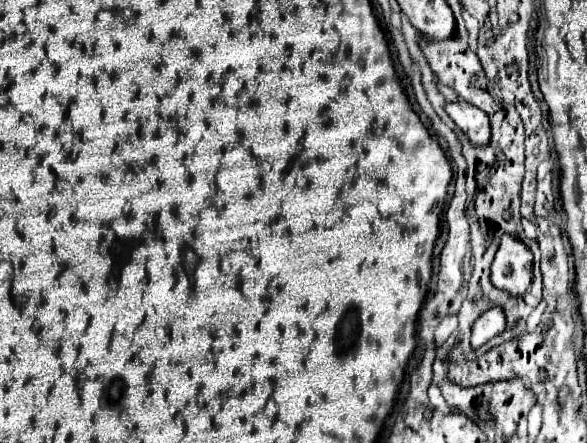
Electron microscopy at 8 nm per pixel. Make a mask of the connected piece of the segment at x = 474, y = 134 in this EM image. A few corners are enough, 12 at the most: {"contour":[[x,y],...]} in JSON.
{"contour":[[465,101],[445,111],[475,147],[487,147],[491,125],[485,111]]}

